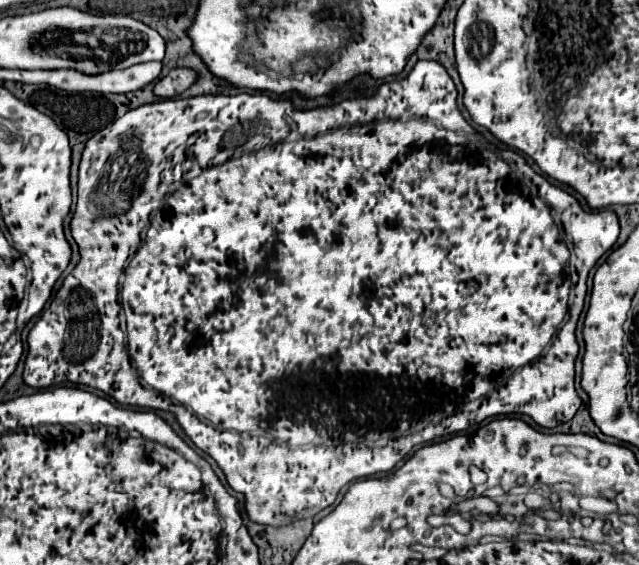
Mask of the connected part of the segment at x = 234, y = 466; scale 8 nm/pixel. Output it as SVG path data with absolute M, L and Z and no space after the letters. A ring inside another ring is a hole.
M419 60L419 62L417 62L417 64L415 64L415 68L413 68L413 70L411 70L411 74L409 74L409 76L407 76L407 78L401 78L401 80L391 80L391 82L385 82L385 84L381 84L381 86L379 86L379 88L377 88L377 94L375 94L375 96L371 96L371 98L363 98L363 96L361 96L361 98L351 98L351 100L343 100L343 102L339 102L339 104L333 104L333 106L325 106L325 108L315 108L315 110L305 110L305 112L301 112L301 110L295 110L295 108L293 108L293 104L291 104L291 102L289 102L289 100L271 100L271 98L267 98L267 96L265 96L265 94L237 94L237 96L195 96L195 98L177 98L177 100L159 100L159 102L153 102L153 104L145 104L145 106L139 106L139 108L135 108L135 110L129 110L129 112L127 112L127 114L125 114L125 116L123 116L123 118L119 118L119 120L117 120L117 122L113 122L113 124L109 124L109 126L107 126L107 128L103 128L103 130L99 130L99 132L97 132L97 134L95 134L95 136L93 136L93 138L91 138L91 140L89 140L89 142L87 142L87 146L85 146L85 150L83 150L83 158L81 158L81 164L79 164L79 200L77 200L77 208L75 208L75 214L73 214L73 220L71 220L71 234L73 234L73 238L75 238L75 240L77 240L77 244L79 244L79 250L81 250L81 262L79 262L79 264L77 264L77 268L75 268L75 270L73 270L73 274L69 274L69 276L67 276L67 278L65 278L65 282L63 282L63 286L61 286L61 288L59 288L59 292L57 292L57 296L55 296L55 300L53 300L53 302L51 302L51 306L49 306L49 308L47 308L47 310L45 310L45 312L43 312L43 314L41 314L41 318L39 318L39 322L37 322L37 324L35 324L35 326L33 326L33 330L31 330L31 332L29 332L29 354L27 354L27 360L25 360L25 370L23 370L23 380L25 380L25 382L27 382L27 384L29 384L29 386L33 386L33 388L49 388L49 386L57 386L57 384L67 384L67 382L71 382L71 384L83 384L83 386L89 386L89 388L99 388L99 390L103 390L103 392L109 392L109 390L113 390L113 392L115 392L115 394L117 394L117 396L121 396L121 398L125 398L125 402L127 402L127 404L125 404L125 406L129 406L129 404L131 404L131 406L141 406L141 408L155 408L155 410L167 410L167 412L173 412L173 414L175 414L175 416L177 416L177 420L179 420L179 424L181 424L181 428L183 428L183 430L185 430L185 432L187 432L187 436L189 436L189 438L191 438L191 440L193 440L193 444L195 444L195 446L197 446L197 448L201 448L201 450L203 450L203 452L207 452L207 454L209 454L209 456L211 456L211 458L213 458L213 460L215 460L215 462L217 462L217 464L219 464L219 468L221 468L221 470L223 470L223 472L225 472L225 476L227 476L227 482L229 482L229 486L231 486L231 488L233 488L233 490L235 490L235 492L241 492L241 494L245 494L245 498L247 498L247 502L245 502L245 506L247 506L247 512L249 512L249 518L251 518L251 520L253 520L253 522L257 522L257 524L269 524L269 526L285 526L285 524L291 524L291 522L295 522L295 520L303 520L303 518L313 518L313 516L315 516L315 514L319 514L319 512L321 512L321 510L325 510L325 508L327 508L327 506L331 506L331 504L333 504L333 502L335 502L335 500L337 500L337 494L339 494L339 490L341 490L341 488L343 488L343 486L345 486L345 484L349 484L349 482L351 482L351 480L359 480L359 478L367 478L367 476L371 476L371 474L377 474L377 472L389 472L389 470L393 470L393 468L395 468L395 466L397 466L397 462L401 462L401 460L403 460L403 458L405 458L405 456L407 456L407 454L409 454L409 452L411 452L411 450L413 450L413 448L415 448L415 446L419 446L419 444L425 444L425 442L431 442L431 440L435 440L435 438L443 438L443 436L449 436L449 434L457 434L457 432L463 432L463 430L467 430L467 428L471 428L471 426L473 426L473 424L481 424L481 422L483 422L483 420L485 420L485 418L491 418L491 416L499 416L499 414L527 414L527 416L531 416L531 418L533 418L533 420L535 420L535 422L537 422L537 424L539 424L539 426L543 426L543 428L555 428L555 426L559 426L559 424L563 424L563 422L569 422L569 420L571 420L571 418L573 418L573 416L575 416L575 412L577 412L577 410L579 410L579 406L581 406L581 398L579 398L579 396L577 396L577 392L575 392L575 360L576 360L576 358L577 358L577 350L579 350L579 346L577 346L577 340L576 340L576 336L575 336L575 330L576 330L576 326L577 326L577 322L578 322L578 319L579 319L579 316L580 316L580 314L581 314L581 312L582 312L582 311L583 311L583 307L584 307L584 299L585 299L585 297L586 297L586 294L587 294L587 285L586 285L586 281L587 281L587 278L588 278L588 274L589 274L589 272L590 272L590 270L591 270L591 269L592 269L592 268L593 268L593 267L594 267L594 266L595 266L595 262L597 262L597 260L599 260L599 258L601 258L601 256L603 256L603 254L605 254L605 252L607 252L607 250L609 250L609 248L611 248L611 246L613 246L613 244L615 244L615 242L617 242L617 238L619 238L619 222L617 222L617 216L615 216L615 214L613 214L613 212L611 212L611 210L599 210L599 212L585 212L585 210L583 210L583 208L581 208L581 206L579 206L579 202L577 202L577 200L575 200L575 198L573 198L573 196L571 196L571 194L567 194L567 192L563 192L563 190L561 190L561 188L557 188L557 186L553 186L553 184L549 184L549 182L547 182L547 180L545 180L545 178L543 178L543 176L539 176L539 174L537 174L537 172L533 172L533 170L531 170L531 168L529 168L529 166L525 166L525 162L523 162L523 160L521 160L521 162L515 162L515 164L517 164L517 166L521 166L521 172L523 172L523 174L525 174L525 176L527 176L527 178L529 178L529 182L533 182L533 186L537 186L537 192L533 192L533 194L531 194L531 196L527 196L527 194L529 194L529 192L531 192L531 188L529 188L529 184L523 184L523 182L519 182L519 178L517 178L517 174L513 174L513 170L511 170L511 166L509 166L509 164L507 164L507 162L503 162L503 160L501 160L501 158L499 158L499 156L497 156L497 154L495 154L495 152L491 152L491 150L489 150L489 148L487 148L487 146L481 146L481 144L479 144L479 142L477 142L477 140L471 140L471 138L469 138L469 134L457 134L457 132L473 132L473 130L471 130L471 128L467 128L467 126L469 126L469 124L467 124L467 122L465 122L465 120L463 120L463 116L461 116L461 112L459 112L459 108L457 108L457 88L455 88L455 84L453 84L453 80L451 80L451 78L449 78L449 74L447 74L447 72L445 72L445 68L443 68L443 66L441 66L441 64L439 64L439 62L427 62L427 60ZM299 128L329 128L329 130L327 130L327 132L319 132L319 134L301 134L301 130L299 130ZM537 194L541 194L541 198L543 198L543 200L545 200L545 202L547 202L547 206L549 206L549 208L551 208L551 212L553 212L553 214L555 214L555 216L557 216L557 218L559 218L559 220L561 220L561 226L562 226L562 228L563 228L563 234L564 234L564 235L563 235L563 236L564 236L564 242L563 242L563 240L561 240L561 236L559 236L559 230L557 230L557 226L555 226L555 222L553 222L553 218L551 218L551 214L549 214L549 212L547 212L547 206L545 206L545 202L541 202L541 198L539 198L539 196L537 196ZM123 250L131 250L131 254L133 254L133 250L137 250L137 252L135 252L135 254L133 254L133 256L131 256L131 260L129 260L129 264L127 264L127 268L125 268L125 264L126 264L126 262L127 262L127 258L129 258L129 254L125 254L125 252L123 252ZM569 267L570 267L570 270L571 270L571 271L577 271L577 274L578 274L578 276L579 276L579 279L578 279L578 282L577 282L577 284L575 284L575 286L573 286L573 290L574 290L574 292L575 292L575 298L574 298L574 302L573 302L573 303L572 303L572 304L571 304L571 306L570 306L570 308L569 308L569 319L568 319L568 320L567 320L567 322L565 322L565 324L564 324L564 325L563 325L563 326L561 326L561 330L557 330L557 328L559 328L559 324L561 324L561 322L563 322L563 318L565 318L565 314L567 314L567 296L565 296L565 298L563 298L563 294L561 294L561 286L563 286L563 282L565 282L565 280L567 280L567 270L569 270ZM124 268L125 268L125 282L123 282L123 310L125 310L125 316L127 316L127 338L129 338L129 346L127 346L127 350L129 350L129 354L125 354L125 334L123 334L123 332L121 332L121 328L119 328L119 312L121 312L121 308L119 308L119 302L118 302L118 296L119 296L119 285L120 285L120 283L119 283L119 282L120 282L120 278L121 278L121 276L122 276L122 274L123 274L123 272L124 272ZM129 356L131 356L131 358L133 358L133 360L135 360L135 370L137 370L137 374L139 374L139 376L141 376L141 378L143 378L143 384L147 384L147 386L141 386L141 382L137 382L137 374L133 374L133 366L129 366Z

